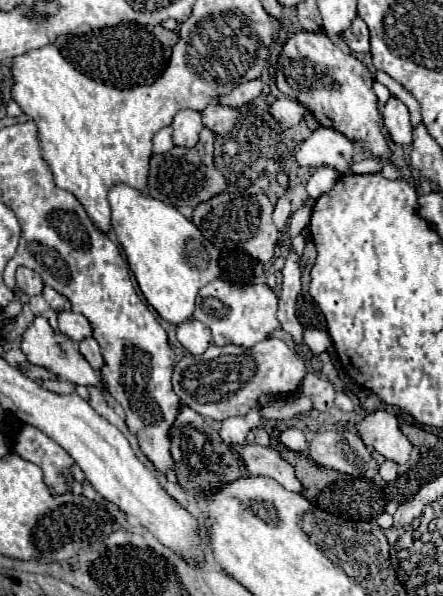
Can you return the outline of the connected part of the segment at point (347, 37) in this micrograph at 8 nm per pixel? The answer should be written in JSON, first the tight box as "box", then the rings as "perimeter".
{"box":[342,17,370,53],"perimeter":[[[356,17],[354,23],[350,25],[350,29],[344,31],[342,41],[346,41],[348,47],[350,47],[354,53],[366,53],[366,51],[370,49],[368,27],[366,27],[366,23],[364,23],[360,17]]]}

